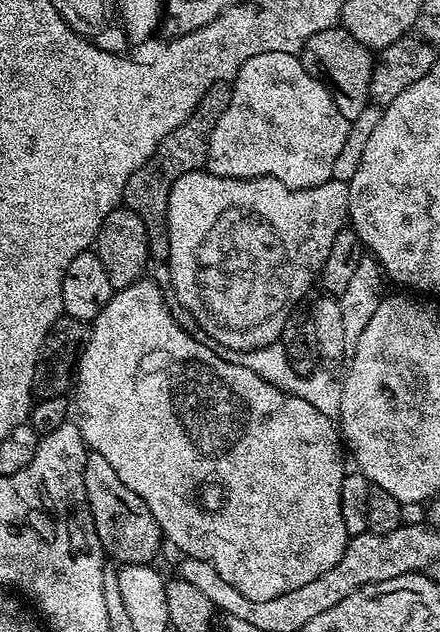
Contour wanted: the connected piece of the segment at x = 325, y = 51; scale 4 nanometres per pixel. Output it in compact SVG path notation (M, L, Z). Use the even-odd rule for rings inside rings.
M340 26L320 30L320 34L312 34L300 53L302 65L308 70L308 74L312 74L332 94L336 110L340 110L340 114L344 114L348 121L360 118L360 114L364 114L371 103L370 83L374 58L373 51L356 42L356 38L352 38L352 34L348 34Z

